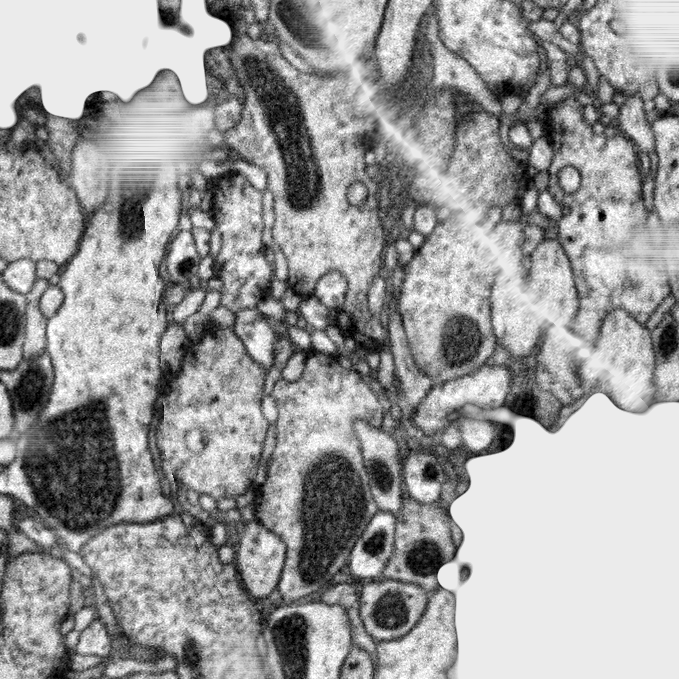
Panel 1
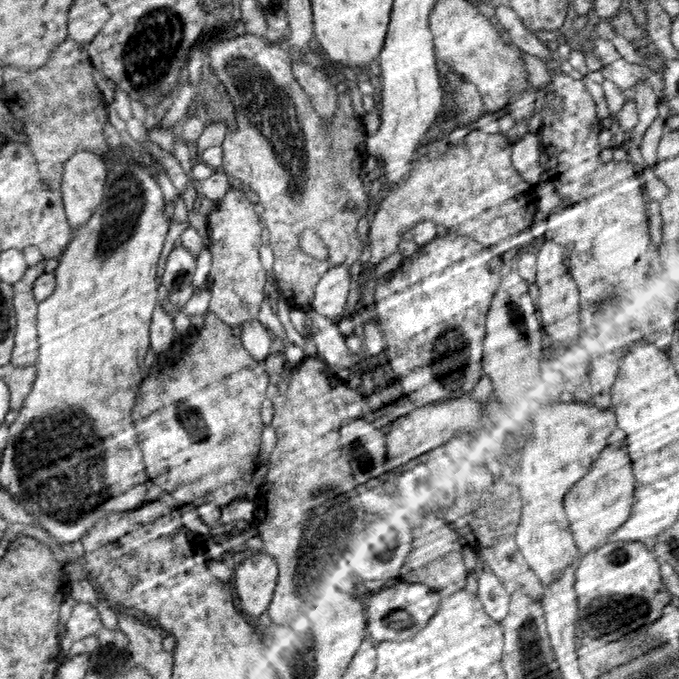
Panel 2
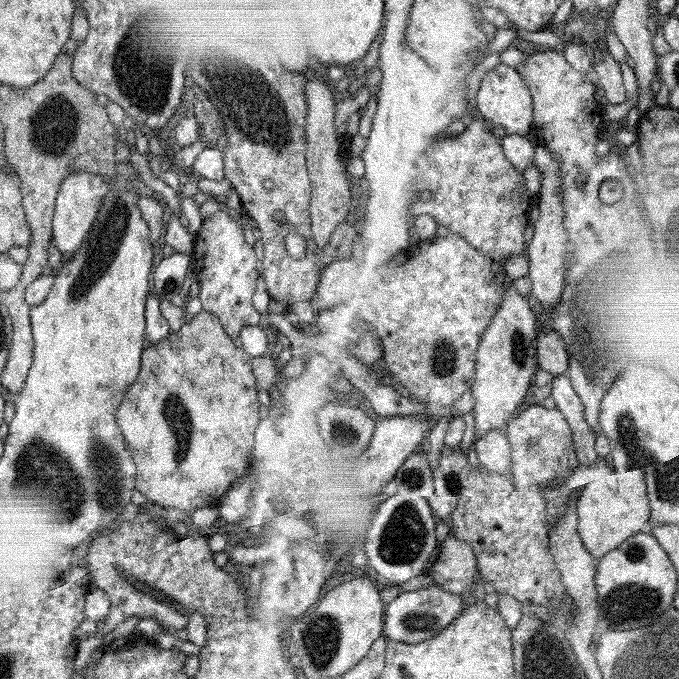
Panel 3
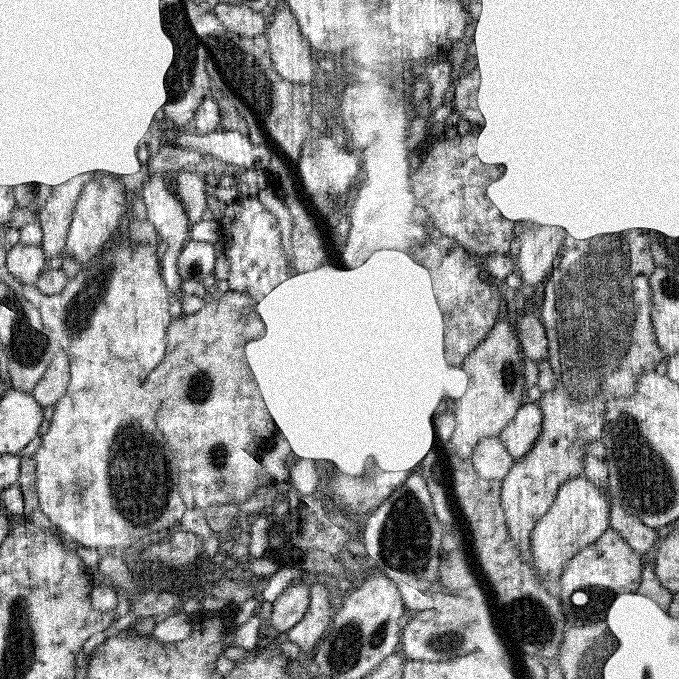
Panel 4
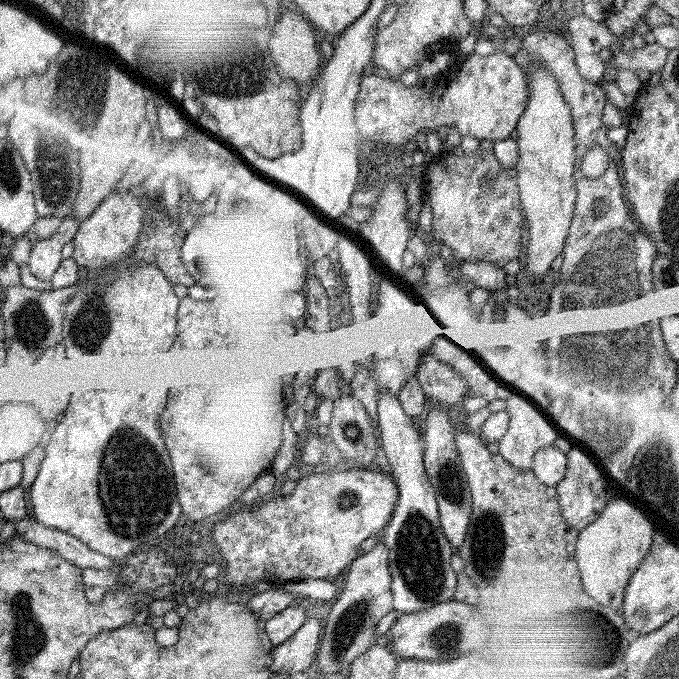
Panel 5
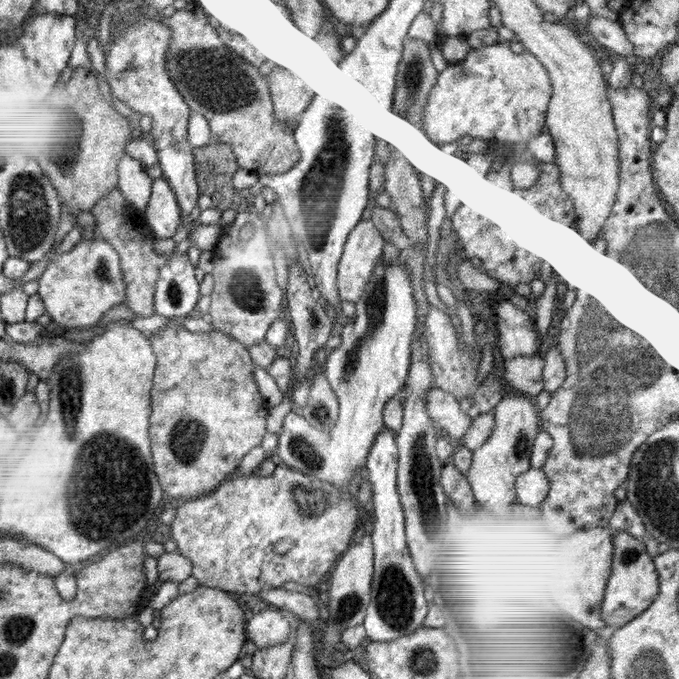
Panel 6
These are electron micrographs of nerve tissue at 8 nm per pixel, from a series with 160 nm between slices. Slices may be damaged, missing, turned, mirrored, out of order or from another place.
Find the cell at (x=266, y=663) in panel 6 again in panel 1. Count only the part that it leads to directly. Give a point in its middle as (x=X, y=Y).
(x=318, y=498)

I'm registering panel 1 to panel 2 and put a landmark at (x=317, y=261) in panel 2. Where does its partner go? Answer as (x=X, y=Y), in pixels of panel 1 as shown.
(x=325, y=252)

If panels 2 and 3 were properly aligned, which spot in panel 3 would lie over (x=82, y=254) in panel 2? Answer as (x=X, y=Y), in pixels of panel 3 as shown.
(x=72, y=258)

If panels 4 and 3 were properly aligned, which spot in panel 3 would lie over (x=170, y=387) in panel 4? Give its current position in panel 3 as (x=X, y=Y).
(x=151, y=404)

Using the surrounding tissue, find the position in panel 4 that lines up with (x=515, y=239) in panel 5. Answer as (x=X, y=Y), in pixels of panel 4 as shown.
(x=516, y=234)

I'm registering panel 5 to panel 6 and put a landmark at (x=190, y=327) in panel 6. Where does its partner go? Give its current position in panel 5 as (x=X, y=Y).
(x=212, y=298)

